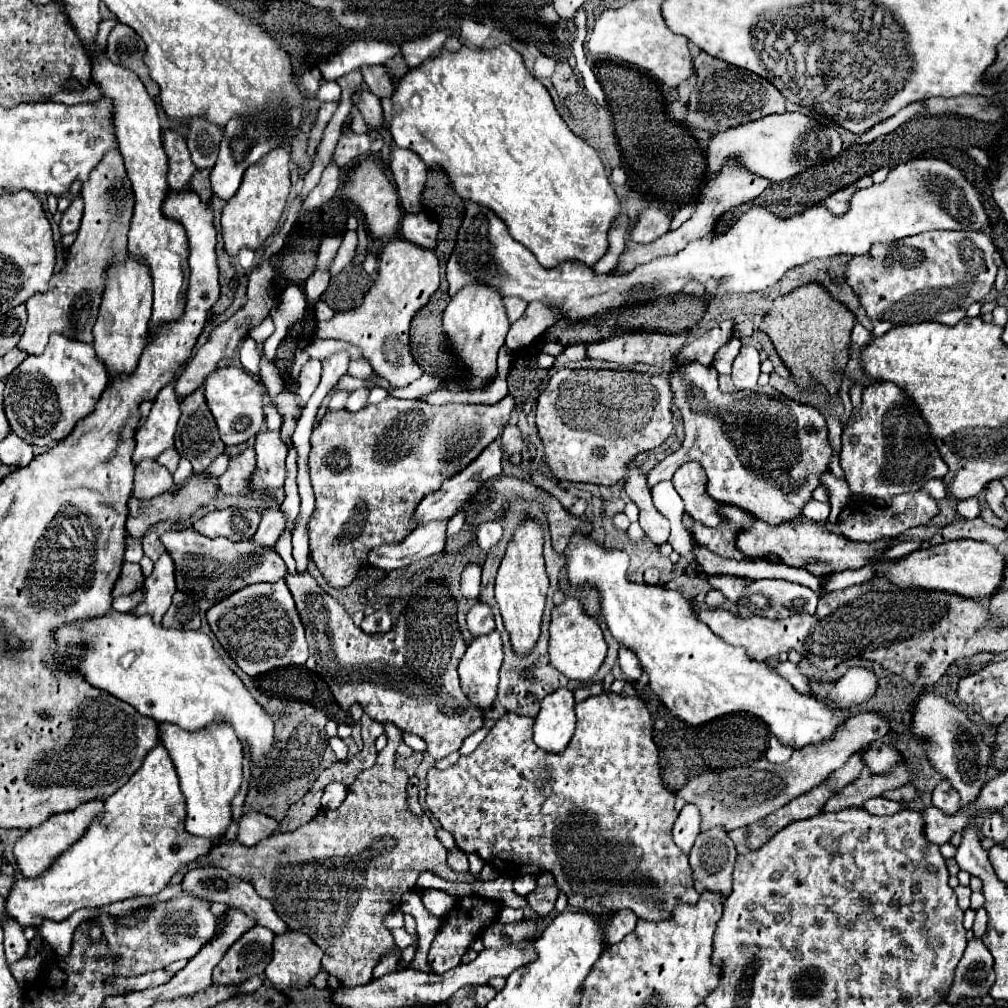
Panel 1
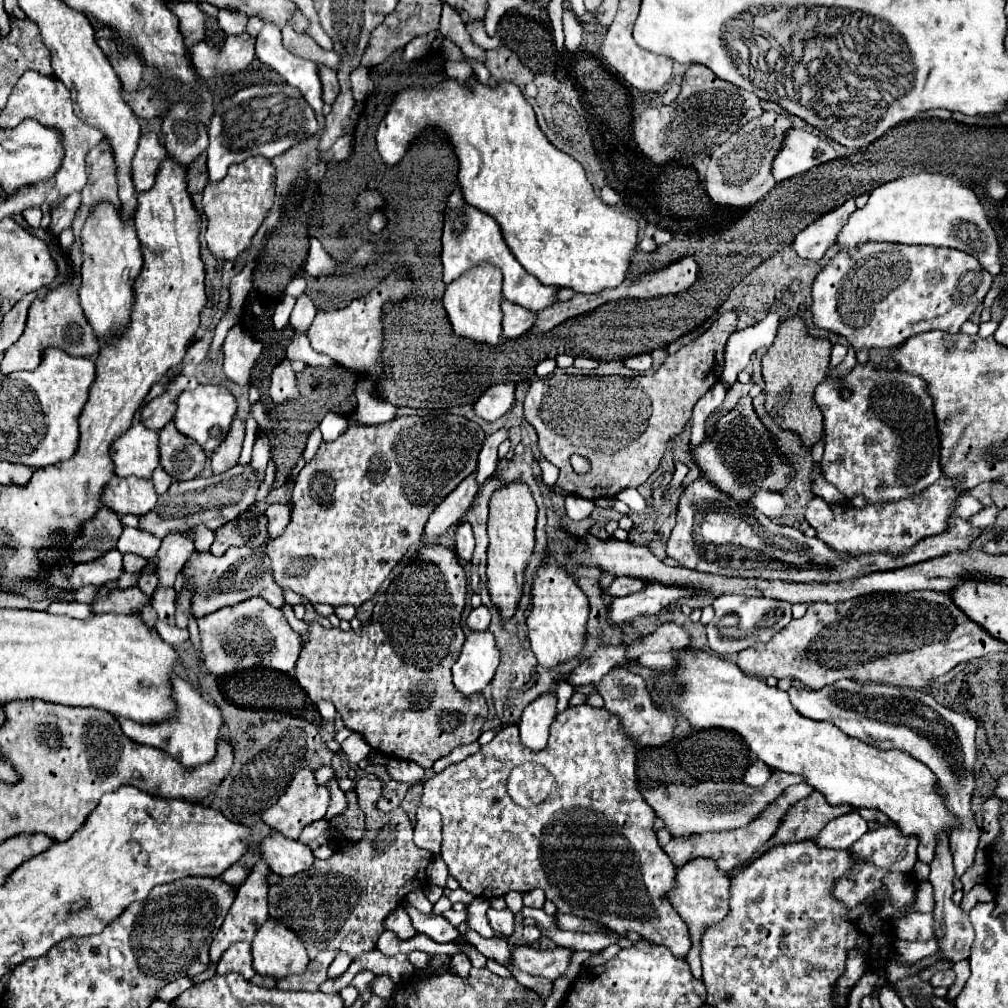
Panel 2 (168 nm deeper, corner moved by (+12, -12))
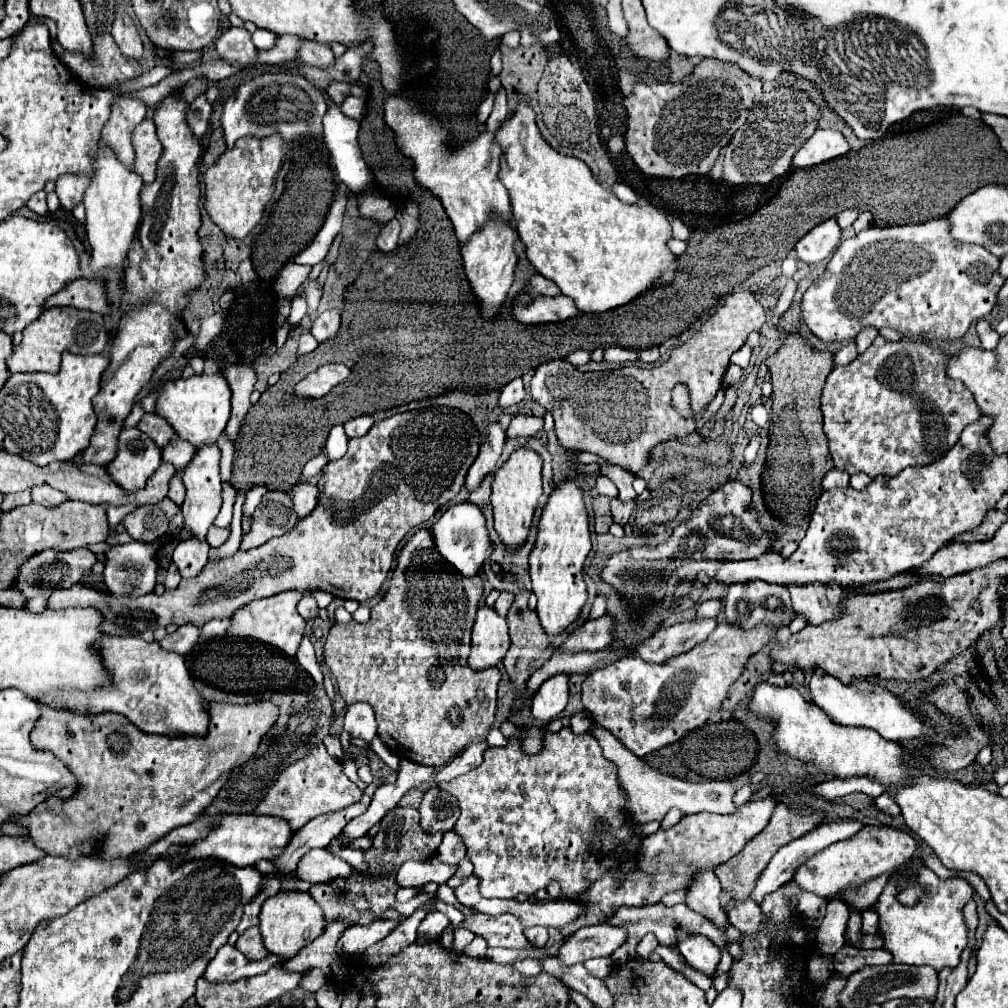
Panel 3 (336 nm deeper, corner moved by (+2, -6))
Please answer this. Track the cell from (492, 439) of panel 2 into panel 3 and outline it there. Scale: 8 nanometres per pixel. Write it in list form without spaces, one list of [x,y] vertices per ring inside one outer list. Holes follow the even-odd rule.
[[[515,415],[505,431],[505,439],[515,439],[515,437],[533,437],[537,431],[543,429],[543,419],[535,415]]]

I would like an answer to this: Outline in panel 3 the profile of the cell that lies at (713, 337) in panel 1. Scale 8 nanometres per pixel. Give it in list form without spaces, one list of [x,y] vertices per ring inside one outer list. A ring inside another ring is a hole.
[[[737,291],[711,315],[701,329],[671,357],[655,367],[617,367],[611,371],[581,373],[565,361],[541,365],[529,385],[533,401],[553,413],[555,433],[567,451],[589,451],[605,463],[619,465],[629,473],[639,473],[649,465],[651,451],[675,437],[687,437],[697,429],[697,419],[683,419],[671,407],[671,389],[675,383],[687,383],[691,409],[701,415],[721,387],[729,357],[745,343],[751,331],[765,323],[765,309],[751,291]]]

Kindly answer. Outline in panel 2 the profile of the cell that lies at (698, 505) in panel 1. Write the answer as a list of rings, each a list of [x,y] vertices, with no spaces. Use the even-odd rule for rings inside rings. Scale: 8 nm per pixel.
[[[705,477],[693,481],[681,493],[677,507],[677,525],[673,527],[669,537],[669,557],[675,559],[681,567],[725,577],[763,577],[783,581],[845,581],[875,571],[889,571],[897,567],[915,565],[947,553],[967,551],[971,543],[985,533],[969,521],[957,519],[949,531],[919,541],[903,557],[865,555],[859,559],[841,559],[817,537],[807,537],[793,527],[773,523],[751,503],[739,505],[737,501],[733,501],[733,497],[725,495],[723,491],[717,491],[717,487],[713,487],[713,483],[709,483]]]

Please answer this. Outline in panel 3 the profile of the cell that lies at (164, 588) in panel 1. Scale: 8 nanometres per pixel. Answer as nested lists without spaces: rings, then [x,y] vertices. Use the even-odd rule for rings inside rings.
[[[203,445],[199,447],[199,453],[193,457],[191,465],[183,469],[181,475],[185,487],[187,487],[187,497],[183,501],[183,527],[191,531],[191,535],[199,541],[205,541],[209,527],[213,525],[219,509],[221,509],[221,475],[219,475],[219,447],[217,445]]]

